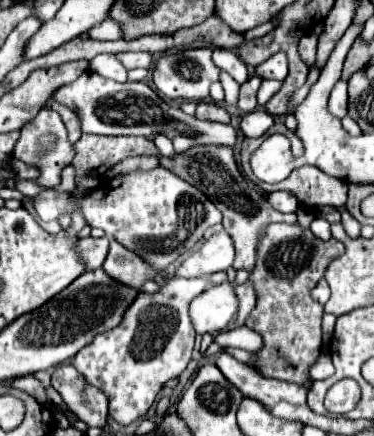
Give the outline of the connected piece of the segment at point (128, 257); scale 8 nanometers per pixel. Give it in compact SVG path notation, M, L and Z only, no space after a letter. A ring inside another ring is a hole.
M111 242L103 270L113 280L135 290L139 290L147 278L153 278L157 274L157 270L141 262L141 258L137 258L137 254L133 254L131 250L125 250L125 246L119 246L119 242Z

